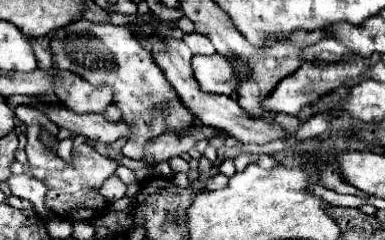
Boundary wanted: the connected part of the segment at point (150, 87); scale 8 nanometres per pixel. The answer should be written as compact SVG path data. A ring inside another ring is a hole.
M77 20L67 28L59 28L49 44L59 70L75 72L93 86L111 86L113 106L121 110L121 120L133 128L133 136L122 148L125 156L145 162L142 151L149 138L165 132L179 134L193 128L193 120L197 120L197 116L177 100L177 92L173 92L173 86L165 80L165 74L155 64L151 50L143 48L143 44L133 36L131 28ZM159 106L167 106L169 116L157 114Z

